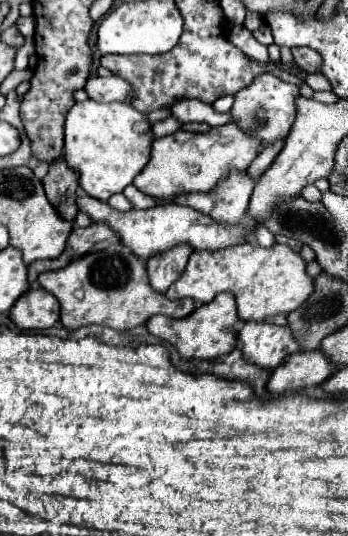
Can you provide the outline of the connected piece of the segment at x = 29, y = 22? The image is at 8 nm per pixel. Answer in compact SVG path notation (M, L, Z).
M30 16L30 18L20 18L18 22L16 22L16 26L18 26L18 30L22 32L24 37L33 37L36 29L36 21L34 16Z

